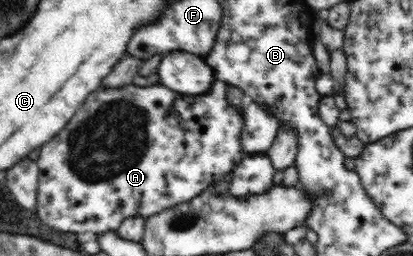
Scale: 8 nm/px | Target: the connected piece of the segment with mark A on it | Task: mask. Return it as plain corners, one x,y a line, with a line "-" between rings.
216,80
206,94
198,94
198,96
186,96
174,92
161,83
136,86
132,82
122,86
122,88
100,87
98,90
91,92
88,98
76,109
70,122
54,138
46,141
46,144
39,148
40,154
36,160
39,168
37,215
42,218
44,224
48,224
48,226
52,226
56,230
64,230
64,234
68,234
68,232
72,232
72,234
80,234
80,232
105,233
116,231
122,221
127,218
136,215
147,218
166,210
166,208
172,208
176,204
182,204
182,202
188,202
188,200
196,198
198,194
202,194
204,189
214,184
214,182
223,182
224,176
228,172
233,172
244,156
240,144
240,135
244,126
243,111
232,106
226,100
225,92
229,86
230,84

